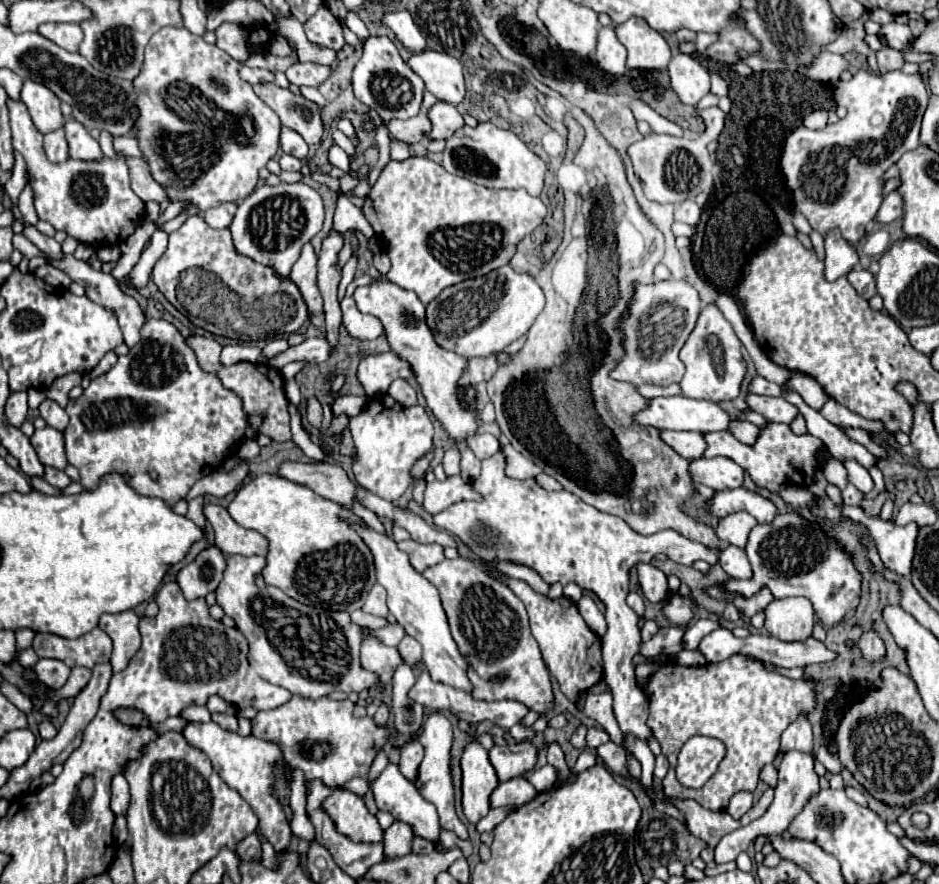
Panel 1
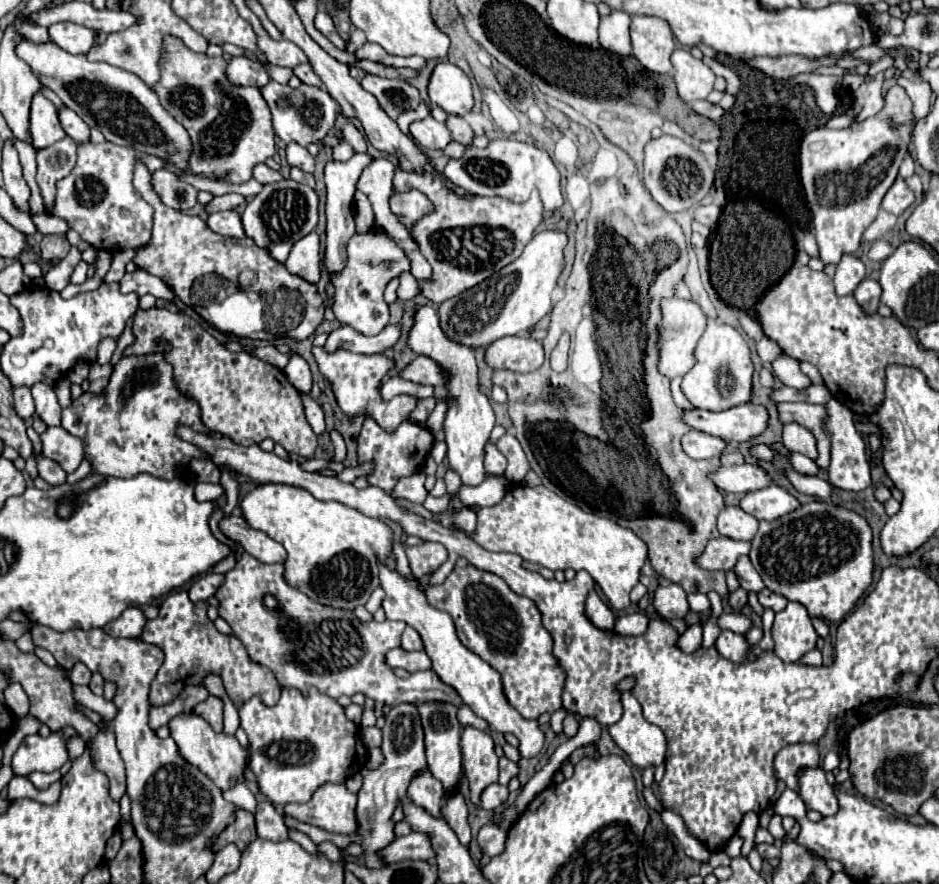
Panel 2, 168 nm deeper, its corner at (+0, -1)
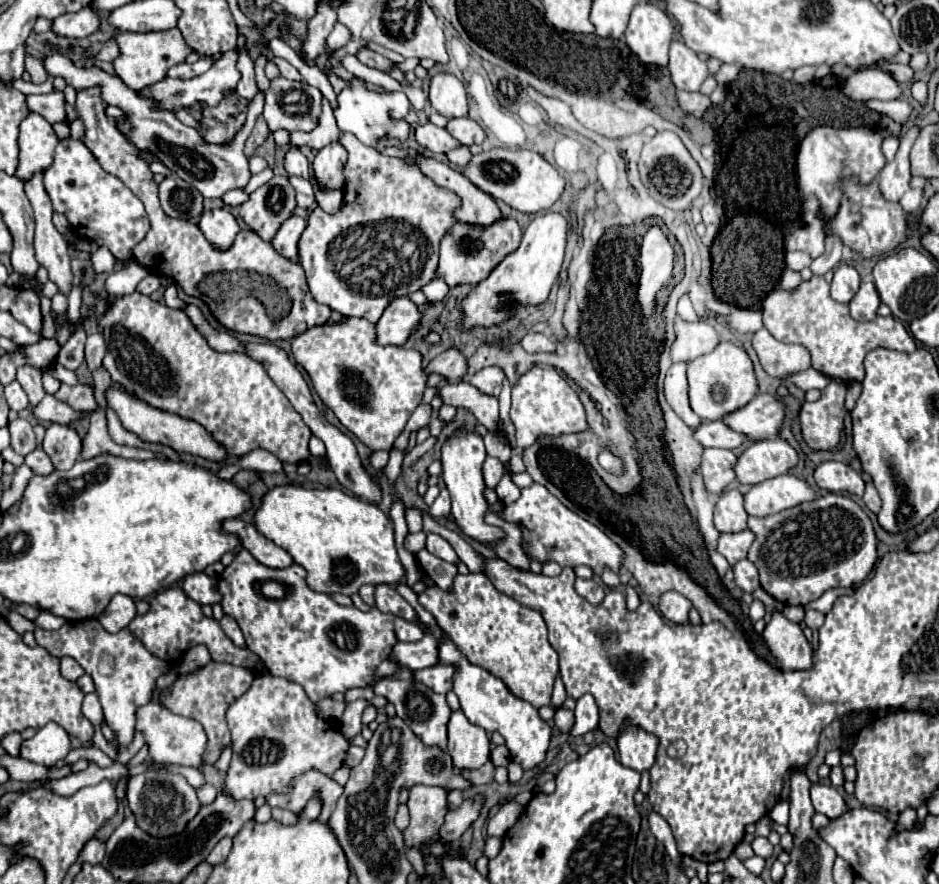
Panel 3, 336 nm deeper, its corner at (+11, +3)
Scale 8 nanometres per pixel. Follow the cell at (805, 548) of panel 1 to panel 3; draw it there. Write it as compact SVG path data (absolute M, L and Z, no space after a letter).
M826 494L764 518L748 516L748 528L756 534L748 560L758 564L762 588L786 606L804 606L838 586L860 586L878 560L872 520L844 494Z

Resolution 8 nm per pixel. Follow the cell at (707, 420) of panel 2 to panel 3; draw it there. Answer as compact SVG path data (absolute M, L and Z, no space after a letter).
M758 394L750 404L746 404L746 408L726 416L724 422L736 432L742 432L750 440L758 442L764 438L778 438L784 428L784 416L786 406L778 396Z

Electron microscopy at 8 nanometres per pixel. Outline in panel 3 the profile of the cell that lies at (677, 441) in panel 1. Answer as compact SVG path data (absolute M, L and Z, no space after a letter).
M702 422L702 426L694 432L694 438L704 446L704 448L738 448L748 438L740 432L730 430L724 422Z

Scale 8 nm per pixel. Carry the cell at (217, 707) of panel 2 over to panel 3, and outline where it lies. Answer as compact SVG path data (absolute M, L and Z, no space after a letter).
M208 662L206 666L200 666L194 672L188 674L180 674L174 684L168 688L166 694L160 696L162 706L166 706L170 712L198 720L208 736L208 746L202 754L202 760L206 764L214 764L222 750L228 748L232 744L230 738L230 730L226 724L226 710L232 702L236 702L252 684L254 674L250 668L242 668L242 666L234 666L234 664L220 664L220 662Z

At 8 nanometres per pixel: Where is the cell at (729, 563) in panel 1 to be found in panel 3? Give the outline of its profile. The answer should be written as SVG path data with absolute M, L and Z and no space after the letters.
M740 560L738 564L734 564L734 578L736 586L744 592L754 592L756 588L760 588L758 568L750 560Z

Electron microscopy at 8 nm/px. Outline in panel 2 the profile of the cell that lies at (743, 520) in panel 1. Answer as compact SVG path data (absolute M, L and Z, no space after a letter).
M725 506L719 514L717 528L721 536L733 540L751 540L757 532L757 520L737 506Z

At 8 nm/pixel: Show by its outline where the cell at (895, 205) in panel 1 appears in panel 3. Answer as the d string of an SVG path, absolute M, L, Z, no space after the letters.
M914 126L908 134L904 134L900 138L900 150L898 150L896 158L892 162L888 162L878 174L882 196L890 202L898 202L904 196L904 192L908 192L908 188L910 188L912 174L910 174L908 154L910 154L910 148L912 148L918 132L920 130Z

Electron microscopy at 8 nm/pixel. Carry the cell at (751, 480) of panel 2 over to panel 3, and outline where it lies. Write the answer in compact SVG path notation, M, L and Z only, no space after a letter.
M784 440L754 442L736 462L736 476L742 484L760 484L768 478L786 474L798 464L798 452Z

